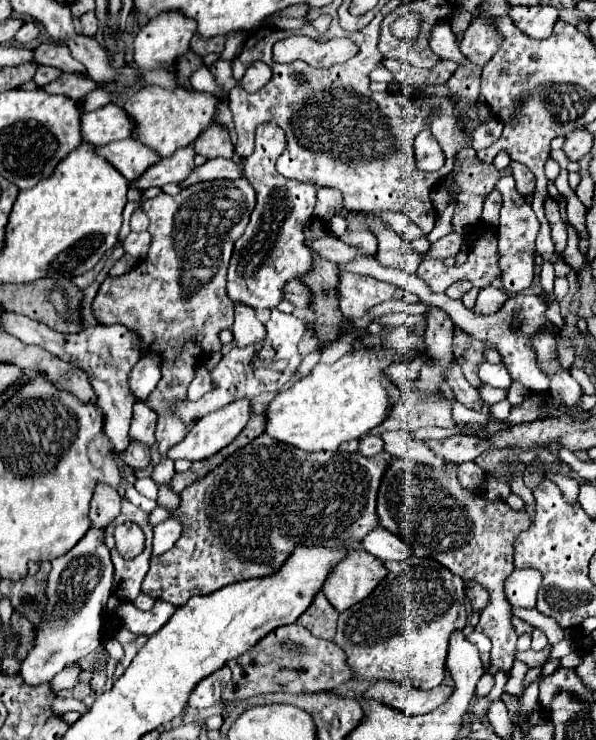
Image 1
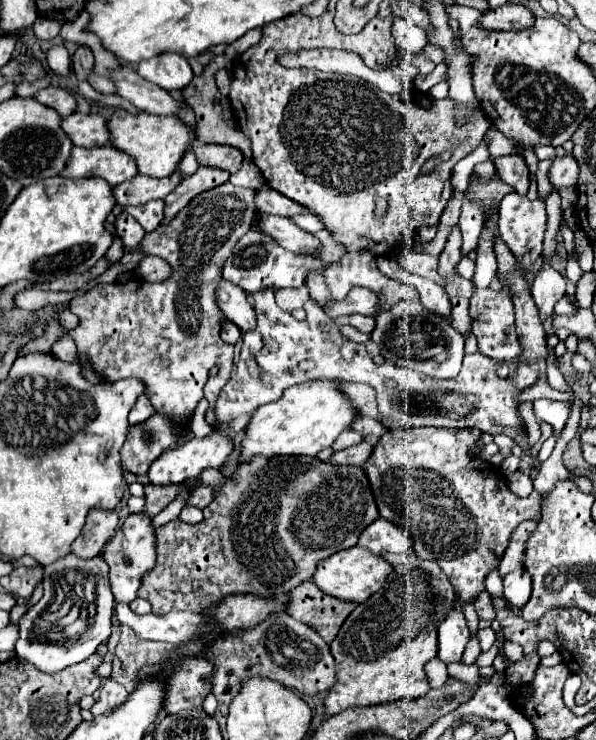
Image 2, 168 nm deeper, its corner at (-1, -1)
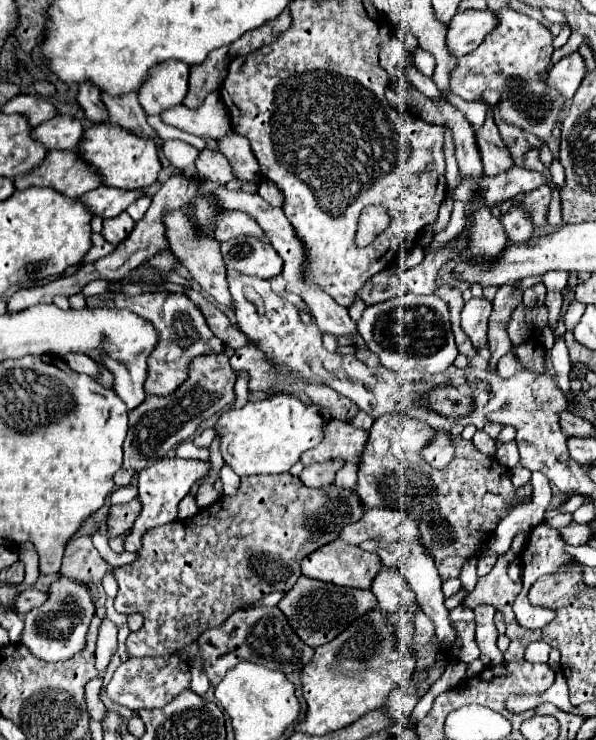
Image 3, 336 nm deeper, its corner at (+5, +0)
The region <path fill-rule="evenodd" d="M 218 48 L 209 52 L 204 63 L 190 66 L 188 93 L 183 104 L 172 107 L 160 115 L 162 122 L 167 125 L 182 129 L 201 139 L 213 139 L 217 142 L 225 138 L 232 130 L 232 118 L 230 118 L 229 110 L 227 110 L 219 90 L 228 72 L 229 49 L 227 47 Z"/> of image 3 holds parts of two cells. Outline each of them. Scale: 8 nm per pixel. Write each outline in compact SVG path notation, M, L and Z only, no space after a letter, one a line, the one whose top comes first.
M227 47L218 48L209 52L204 63L190 66L188 93L182 104L185 107L198 108L203 104L207 95L222 86L229 67L229 49Z
M219 89L207 95L203 104L196 109L181 104L164 111L160 118L163 123L204 140L213 139L218 142L232 130L232 118Z

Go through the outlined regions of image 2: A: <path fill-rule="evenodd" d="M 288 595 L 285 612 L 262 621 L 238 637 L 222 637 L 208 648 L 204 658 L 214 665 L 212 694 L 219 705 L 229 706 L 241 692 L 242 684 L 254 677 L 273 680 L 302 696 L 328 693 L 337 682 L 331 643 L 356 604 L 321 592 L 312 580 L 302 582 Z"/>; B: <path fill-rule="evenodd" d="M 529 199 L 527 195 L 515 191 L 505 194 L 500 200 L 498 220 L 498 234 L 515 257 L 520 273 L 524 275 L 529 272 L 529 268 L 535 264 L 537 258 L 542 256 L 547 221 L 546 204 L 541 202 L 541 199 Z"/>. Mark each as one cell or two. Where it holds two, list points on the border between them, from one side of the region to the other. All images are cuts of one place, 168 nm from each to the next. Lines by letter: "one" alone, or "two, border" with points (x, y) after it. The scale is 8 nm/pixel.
A: two, border (285, 611), (295, 619), (306, 623), (330, 644)
B: one

